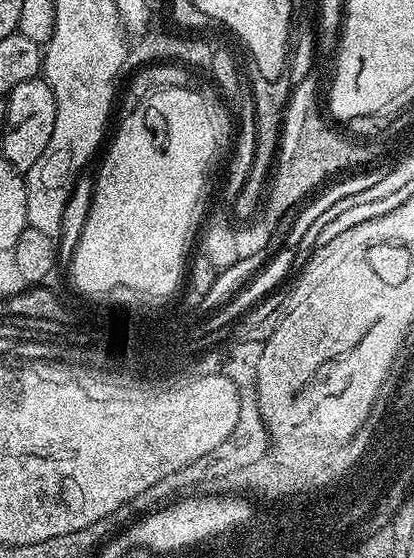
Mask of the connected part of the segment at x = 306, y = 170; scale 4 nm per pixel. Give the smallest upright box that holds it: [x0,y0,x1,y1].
[234,78,366,258]

